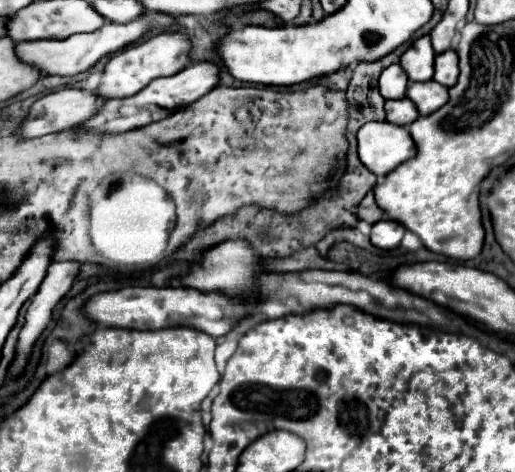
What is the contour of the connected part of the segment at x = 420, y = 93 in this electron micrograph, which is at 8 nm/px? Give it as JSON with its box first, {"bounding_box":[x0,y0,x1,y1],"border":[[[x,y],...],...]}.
{"bounding_box":[406,80,448,116],"border":[[[434,80],[410,82],[406,96],[414,102],[420,116],[428,116],[428,114],[440,110],[448,102],[448,88]]]}

